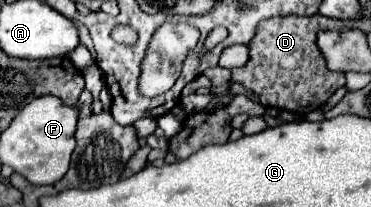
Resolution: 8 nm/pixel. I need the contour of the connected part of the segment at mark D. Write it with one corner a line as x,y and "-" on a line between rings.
275,16
261,20
249,46
249,62
231,70
231,82
243,84
247,90
259,96
259,102
269,108
289,110
299,116
307,116
311,110
299,110
313,104
313,110
321,108
337,88
345,86
345,74
327,70
315,38
319,30
347,28
345,20
317,16

